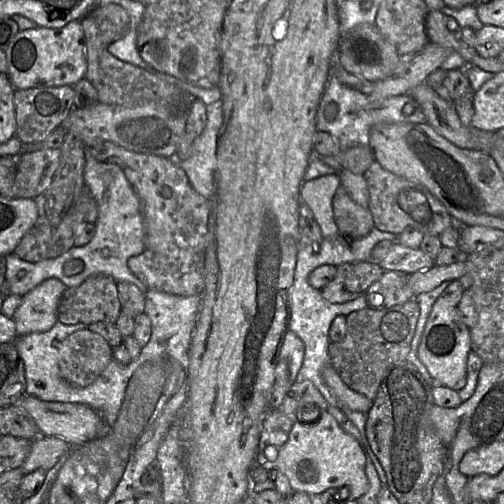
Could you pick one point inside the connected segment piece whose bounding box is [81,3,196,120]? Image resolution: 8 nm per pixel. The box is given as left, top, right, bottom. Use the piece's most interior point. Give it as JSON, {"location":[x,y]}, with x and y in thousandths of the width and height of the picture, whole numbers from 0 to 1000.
{"location":[232,163]}

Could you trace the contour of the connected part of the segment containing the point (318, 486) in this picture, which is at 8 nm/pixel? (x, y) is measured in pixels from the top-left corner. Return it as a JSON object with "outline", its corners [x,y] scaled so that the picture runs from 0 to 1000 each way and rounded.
{"outline":[[[651,812],[633,823],[625,837],[583,835],[563,883],[552,893],[544,885],[526,889],[530,909],[520,915],[520,925],[532,935],[538,931],[560,935],[583,976],[617,982],[635,980],[655,968],[692,970],[692,986],[667,996],[708,994],[732,970],[724,893],[712,875],[675,847]]]}

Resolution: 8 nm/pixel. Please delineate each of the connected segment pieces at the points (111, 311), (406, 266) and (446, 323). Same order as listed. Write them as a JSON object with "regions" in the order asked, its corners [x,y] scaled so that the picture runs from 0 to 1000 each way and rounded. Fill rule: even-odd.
{"regions":[[[[206,544],[185,546],[173,552],[155,569],[133,571],[115,609],[115,637],[129,643],[165,641],[177,647],[188,639],[232,639],[242,617],[234,560]]],[[[788,480],[752,526],[762,538],[817,544],[853,534],[863,526],[863,516],[833,492],[815,494]]],[[[875,585],[859,605],[835,667],[835,677],[829,690],[829,708],[833,716],[847,730],[865,764],[883,766],[911,778],[923,768],[927,758],[927,712],[933,696],[933,651],[927,649],[917,637],[907,609],[893,605]]]]}

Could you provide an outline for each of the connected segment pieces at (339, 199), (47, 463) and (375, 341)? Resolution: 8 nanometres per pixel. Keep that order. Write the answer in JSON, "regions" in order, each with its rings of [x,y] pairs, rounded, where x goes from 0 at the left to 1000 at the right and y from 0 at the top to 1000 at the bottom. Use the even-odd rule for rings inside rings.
{"regions":[[[[679,367],[661,393],[661,423],[671,462],[687,472],[720,472],[744,450],[732,415],[708,405]]],[[[83,865],[63,873],[60,897],[42,929],[50,940],[77,929],[99,933],[131,899],[141,883],[127,871],[111,865]]],[[[823,593],[758,615],[728,609],[694,621],[687,627],[685,669],[653,683],[655,722],[692,770],[742,796],[774,726],[808,714],[831,625]]]]}

